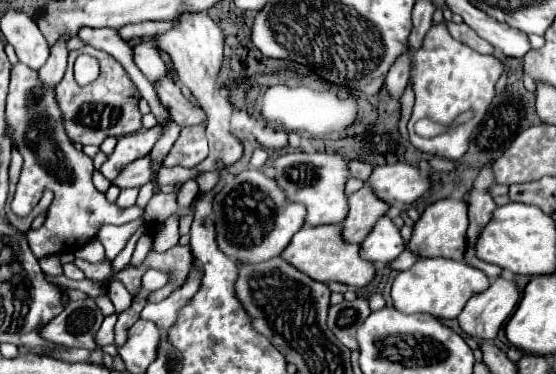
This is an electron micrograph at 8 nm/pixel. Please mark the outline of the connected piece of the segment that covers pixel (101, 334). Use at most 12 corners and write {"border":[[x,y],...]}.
{"border":[[116,315],[104,317],[96,333],[96,345],[114,343]]}

